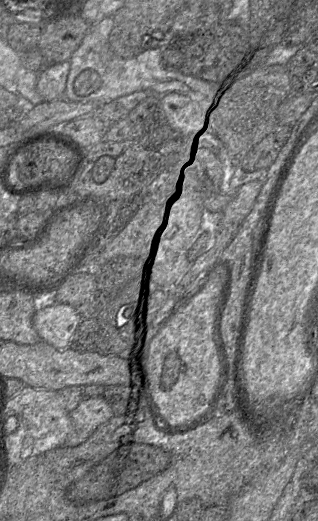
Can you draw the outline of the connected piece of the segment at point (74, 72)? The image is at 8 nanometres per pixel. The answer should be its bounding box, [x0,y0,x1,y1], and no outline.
[64,16,220,109]

